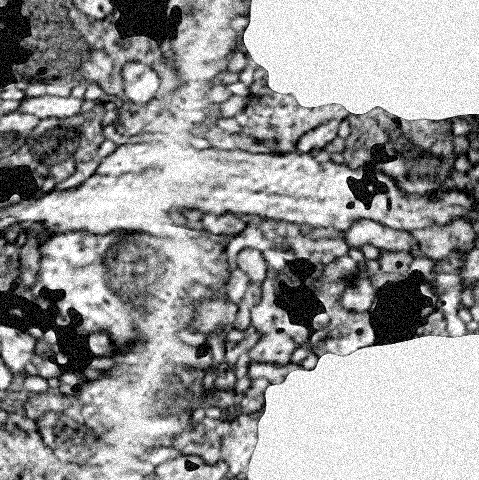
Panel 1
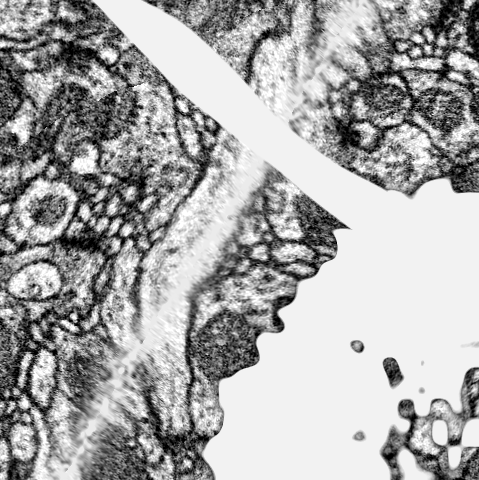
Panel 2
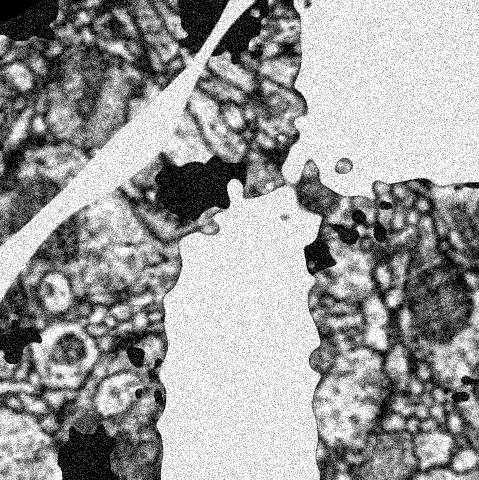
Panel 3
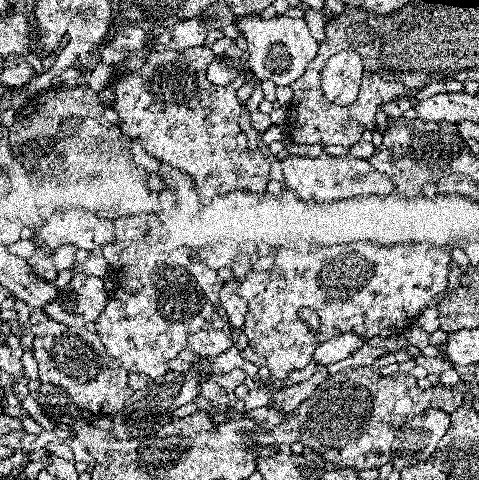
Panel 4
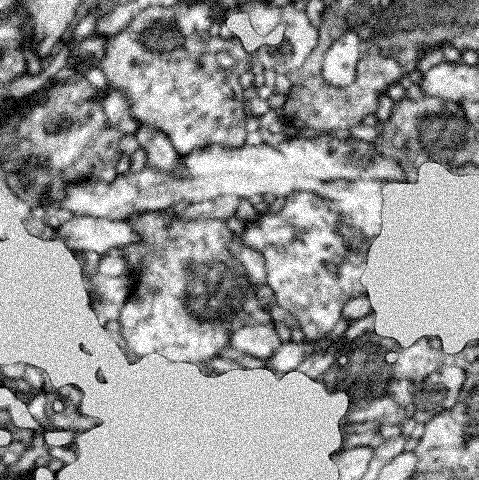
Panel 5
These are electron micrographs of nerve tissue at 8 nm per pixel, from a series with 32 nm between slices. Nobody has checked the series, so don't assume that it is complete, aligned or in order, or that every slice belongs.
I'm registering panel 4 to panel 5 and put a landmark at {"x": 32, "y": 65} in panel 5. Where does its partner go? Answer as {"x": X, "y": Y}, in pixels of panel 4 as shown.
{"x": 36, "y": 67}

